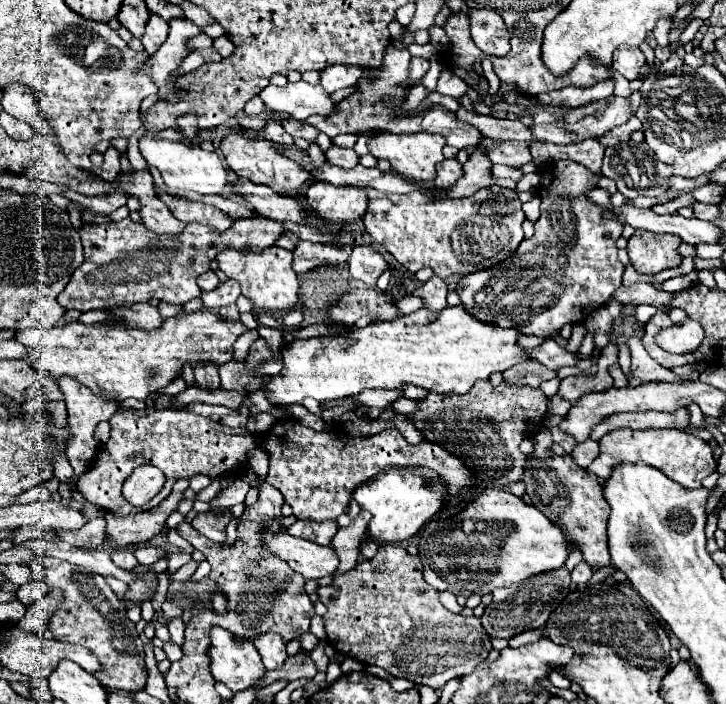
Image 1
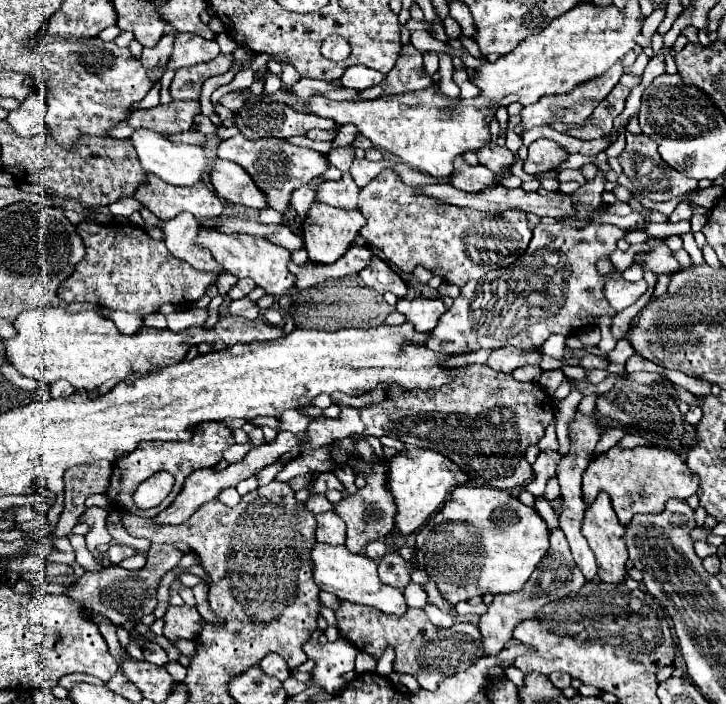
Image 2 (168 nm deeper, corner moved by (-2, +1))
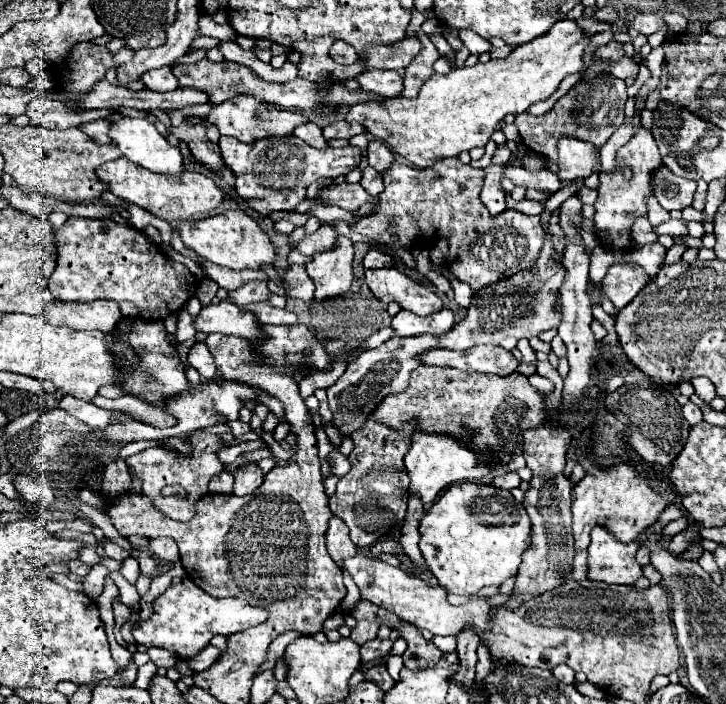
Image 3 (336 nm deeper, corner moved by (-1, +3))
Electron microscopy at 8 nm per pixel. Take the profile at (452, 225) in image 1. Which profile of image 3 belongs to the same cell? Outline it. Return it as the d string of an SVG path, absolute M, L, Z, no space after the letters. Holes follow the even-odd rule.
M442 159L436 165L428 167L428 169L414 169L402 163L394 163L392 169L384 175L384 193L380 195L376 213L370 217L360 219L356 225L352 225L354 231L372 237L372 239L380 239L384 243L394 245L396 249L406 249L412 247L414 241L424 241L428 237L428 233L436 233L438 237L450 237L450 255L446 259L446 267L464 283L468 283L474 291L492 285L496 281L502 281L506 277L516 275L518 271L526 271L526 269L534 269L540 249L544 245L544 231L540 225L540 217L538 215L524 215L516 211L516 219L514 219L514 211L508 209L506 213L494 217L486 211L484 203L480 201L480 189L482 189L482 169L474 169L472 165L464 165L460 159ZM390 221L396 223L398 229L398 241L390 239L388 235L388 225Z

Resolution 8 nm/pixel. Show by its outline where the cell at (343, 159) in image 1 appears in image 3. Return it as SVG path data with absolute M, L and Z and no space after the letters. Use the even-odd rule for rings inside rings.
M368 167L368 169L364 171L364 175L362 175L362 179L360 179L360 185L366 189L366 193L368 193L370 197L378 197L378 193L384 191L382 175L380 175L376 169L372 169L372 167Z

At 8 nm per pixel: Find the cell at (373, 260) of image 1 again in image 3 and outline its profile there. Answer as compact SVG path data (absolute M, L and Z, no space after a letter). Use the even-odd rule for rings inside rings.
M394 267L386 269L368 269L366 283L376 299L382 303L396 301L402 309L408 309L416 315L432 315L442 309L442 299L434 289L426 287L420 279L412 279L400 273Z

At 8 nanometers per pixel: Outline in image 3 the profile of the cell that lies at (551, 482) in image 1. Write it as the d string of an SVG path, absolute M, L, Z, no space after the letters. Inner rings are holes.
M594 529L592 541L588 545L588 579L608 585L634 585L642 577L642 567L636 561L636 551L636 543L622 545L612 533L606 533L606 529Z

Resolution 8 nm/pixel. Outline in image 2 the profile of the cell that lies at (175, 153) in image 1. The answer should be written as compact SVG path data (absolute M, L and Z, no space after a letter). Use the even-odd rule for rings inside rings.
M139 129L135 135L131 135L131 141L137 149L137 155L141 159L141 165L145 171L157 175L169 185L179 185L179 187L195 187L201 183L203 173L209 169L209 157L205 147L199 145L187 145L187 143L173 143L167 137L159 135L157 131L147 131Z

